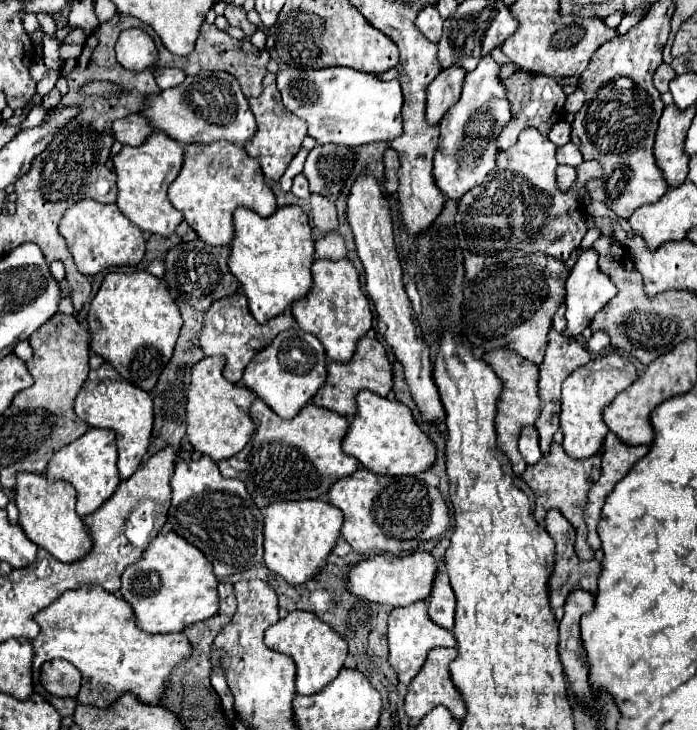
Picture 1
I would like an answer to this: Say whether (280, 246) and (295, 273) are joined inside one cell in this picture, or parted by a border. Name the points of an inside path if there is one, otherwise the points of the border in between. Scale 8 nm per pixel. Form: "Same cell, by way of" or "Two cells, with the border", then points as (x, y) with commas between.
Same cell, by way of (294, 255)

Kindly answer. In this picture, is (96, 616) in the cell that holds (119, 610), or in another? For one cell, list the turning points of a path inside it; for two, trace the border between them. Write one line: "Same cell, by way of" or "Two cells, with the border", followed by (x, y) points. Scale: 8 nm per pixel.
Same cell, by way of (107, 606)

